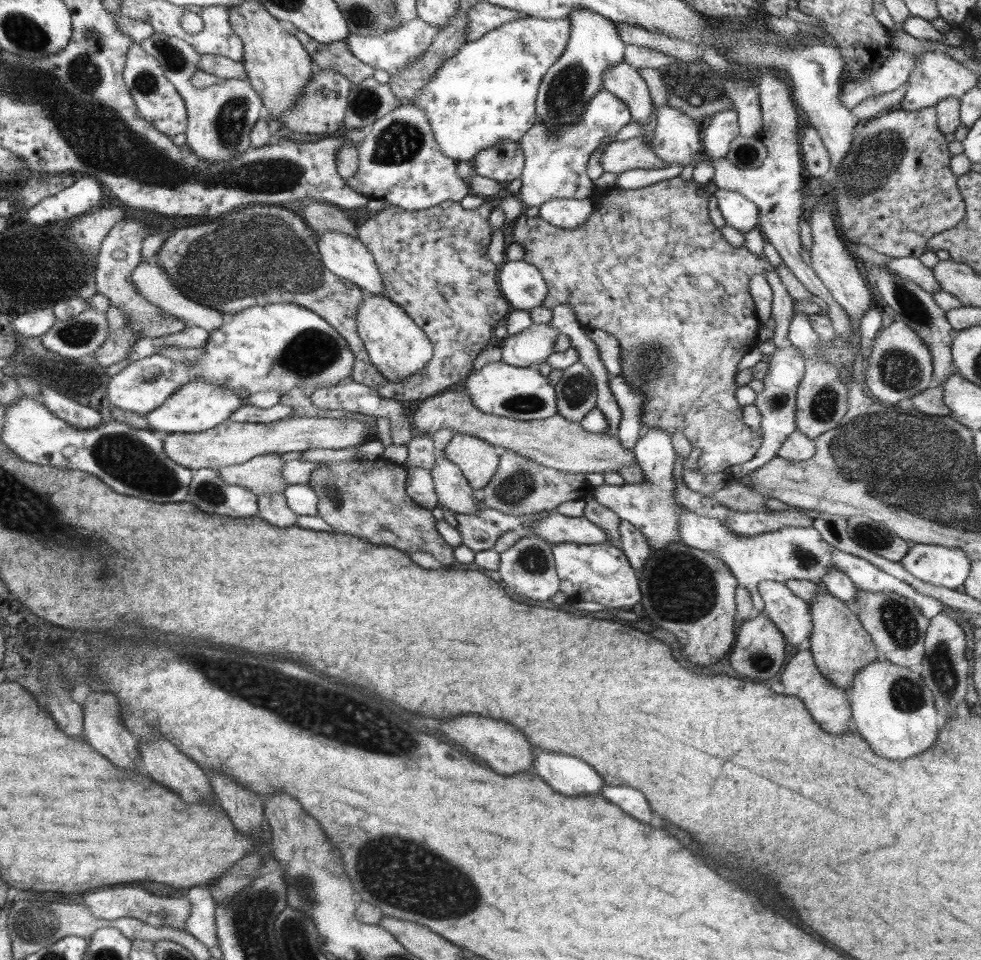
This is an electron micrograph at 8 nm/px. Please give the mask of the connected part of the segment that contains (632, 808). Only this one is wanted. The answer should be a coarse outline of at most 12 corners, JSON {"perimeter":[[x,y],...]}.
{"perimeter":[[605,784],[600,794],[648,825],[651,808],[638,790]]}

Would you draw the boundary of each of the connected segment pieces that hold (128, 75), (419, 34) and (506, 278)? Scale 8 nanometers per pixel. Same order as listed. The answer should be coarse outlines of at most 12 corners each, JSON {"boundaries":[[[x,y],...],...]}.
{"boundaries":[[[129,46],[125,85],[146,122],[185,133],[184,99],[160,63]],[[418,17],[382,36],[345,38],[349,51],[392,75],[423,54],[440,26]],[[505,260],[497,280],[512,309],[529,311],[546,298],[542,273]]]}

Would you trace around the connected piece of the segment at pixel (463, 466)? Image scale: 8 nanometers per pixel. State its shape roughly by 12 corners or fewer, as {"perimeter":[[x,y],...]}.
{"perimeter":[[454,434],[444,454],[476,490],[499,466],[499,449]]}

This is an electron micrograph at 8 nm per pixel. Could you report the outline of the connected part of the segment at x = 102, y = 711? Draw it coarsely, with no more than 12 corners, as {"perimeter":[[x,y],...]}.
{"perimeter":[[88,694],[84,736],[118,768],[134,770],[138,740],[116,698]]}

